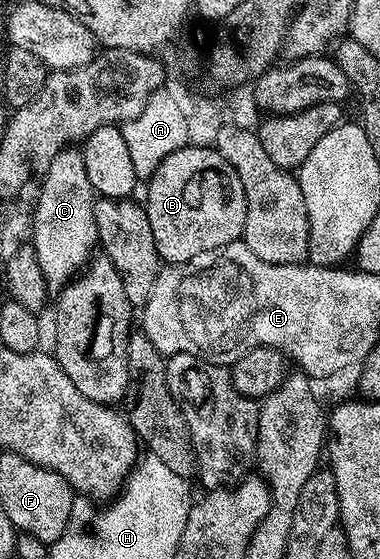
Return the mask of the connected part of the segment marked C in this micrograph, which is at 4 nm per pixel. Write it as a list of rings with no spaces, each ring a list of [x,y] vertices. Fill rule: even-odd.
[[[67,149],[56,153],[44,168],[43,175],[46,176],[38,195],[38,216],[35,214],[32,219],[32,246],[48,289],[58,293],[90,262],[99,246],[94,216],[96,193],[92,181],[88,181],[88,169],[84,169],[81,150]]]

